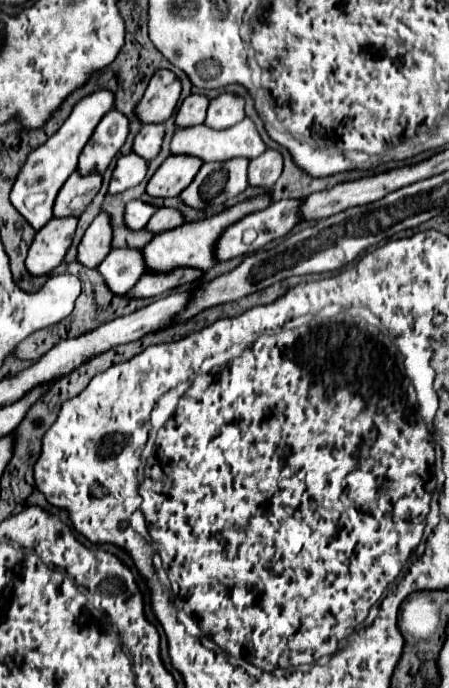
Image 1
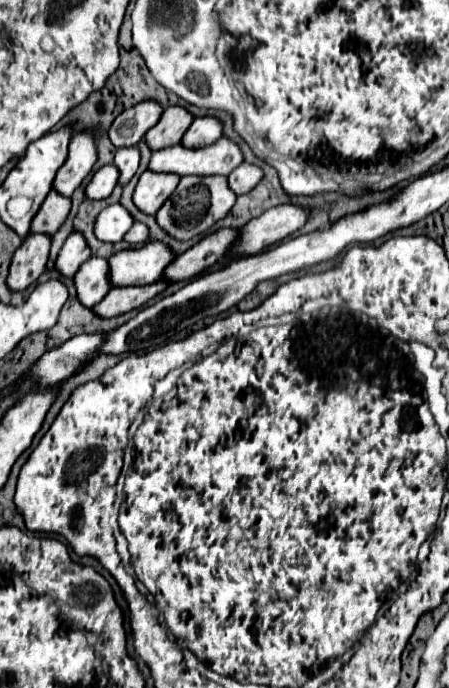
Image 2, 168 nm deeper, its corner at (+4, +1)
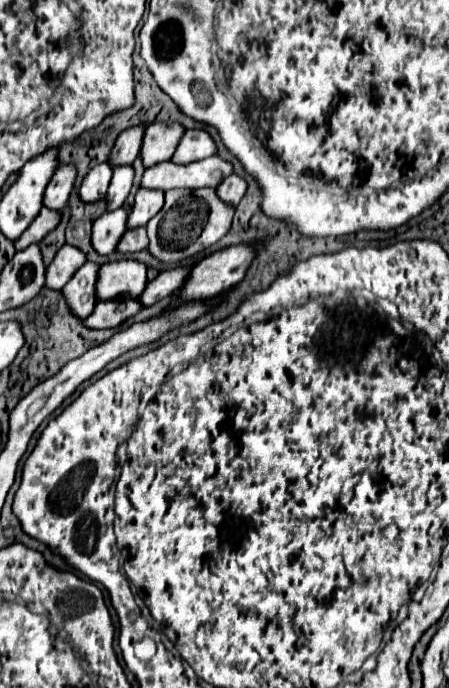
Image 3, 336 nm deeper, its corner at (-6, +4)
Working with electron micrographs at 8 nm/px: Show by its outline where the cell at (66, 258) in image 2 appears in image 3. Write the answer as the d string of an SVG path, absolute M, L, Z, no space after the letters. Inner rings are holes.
M64 245L46 269L46 287L62 289L72 279L72 275L78 271L78 267L84 263L86 259L82 251L76 251L76 247Z

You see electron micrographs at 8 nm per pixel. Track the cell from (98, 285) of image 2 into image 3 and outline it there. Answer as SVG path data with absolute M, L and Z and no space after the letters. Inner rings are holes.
M86 261L62 289L74 315L78 315L80 319L86 319L98 301L96 299L96 271L98 269L100 269L98 263Z

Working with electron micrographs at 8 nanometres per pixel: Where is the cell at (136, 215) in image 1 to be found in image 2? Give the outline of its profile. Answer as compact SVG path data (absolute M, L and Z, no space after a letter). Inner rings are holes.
M112 204L98 214L94 222L94 234L100 242L120 242L130 226L132 216L128 214L128 210L120 204Z

